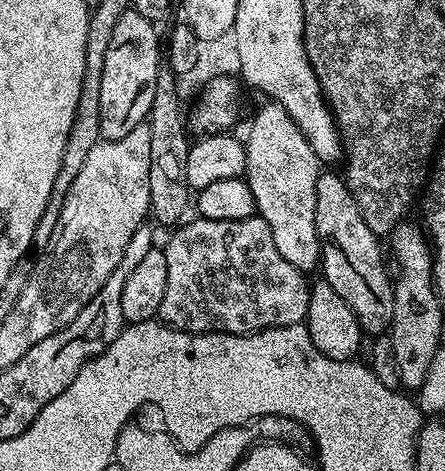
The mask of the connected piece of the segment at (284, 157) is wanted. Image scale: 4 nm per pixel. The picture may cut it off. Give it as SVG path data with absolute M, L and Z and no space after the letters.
M268 101L255 114L251 131L245 137L247 148L247 173L249 188L253 192L258 217L269 224L277 252L304 272L318 267L321 247L317 232L317 180L321 173L319 157L309 148L309 140L297 124L276 102Z

